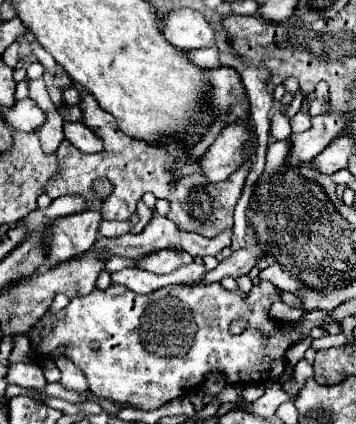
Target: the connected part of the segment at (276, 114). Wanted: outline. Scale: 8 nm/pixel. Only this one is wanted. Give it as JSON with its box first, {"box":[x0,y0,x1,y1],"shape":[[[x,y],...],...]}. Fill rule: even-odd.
{"box":[271,95,291,141],"shape":[[[285,95],[281,101],[275,103],[271,109],[271,141],[285,141],[291,137],[291,127],[289,119],[283,115],[283,105],[289,103],[291,99]]]}

